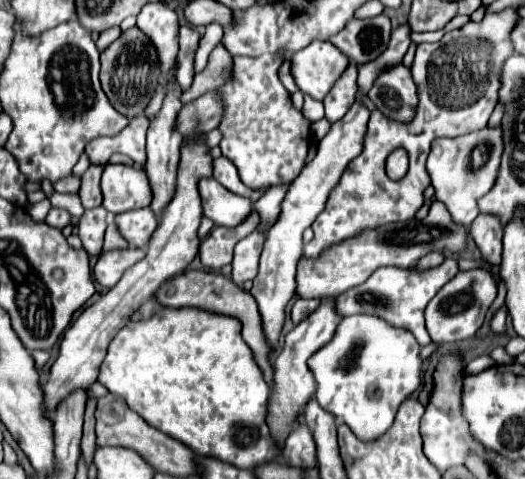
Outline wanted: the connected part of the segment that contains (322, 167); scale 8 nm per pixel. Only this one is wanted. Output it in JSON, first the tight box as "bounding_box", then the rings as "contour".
{"bounding_box":[251,92,371,346],"contour":[[[359,92],[357,100],[349,108],[349,112],[339,122],[335,122],[331,126],[329,134],[319,142],[315,158],[293,180],[293,184],[281,204],[281,214],[277,218],[277,222],[267,232],[265,248],[263,248],[261,262],[259,262],[259,274],[253,280],[251,294],[259,304],[265,336],[269,338],[269,342],[273,346],[277,344],[279,332],[285,322],[285,306],[291,300],[291,296],[295,294],[297,262],[303,252],[303,230],[309,228],[315,222],[317,214],[325,208],[327,196],[339,184],[347,164],[351,160],[355,160],[355,156],[359,156],[359,152],[363,152],[363,138],[367,134],[367,122],[369,122],[369,114],[371,114],[369,108],[363,104],[365,96],[367,96],[365,92]]]}

